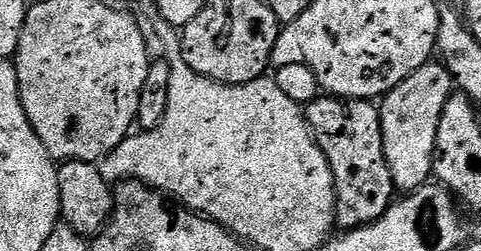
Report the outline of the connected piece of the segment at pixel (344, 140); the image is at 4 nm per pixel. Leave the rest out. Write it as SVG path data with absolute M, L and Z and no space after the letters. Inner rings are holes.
M319 95L318 99L305 105L306 120L314 134L314 141L328 158L328 166L332 170L334 189L338 199L336 220L343 229L361 228L378 220L390 209L396 196L394 179L390 173L388 162L384 158L384 142L382 141L382 114L369 100L341 100L338 96Z

